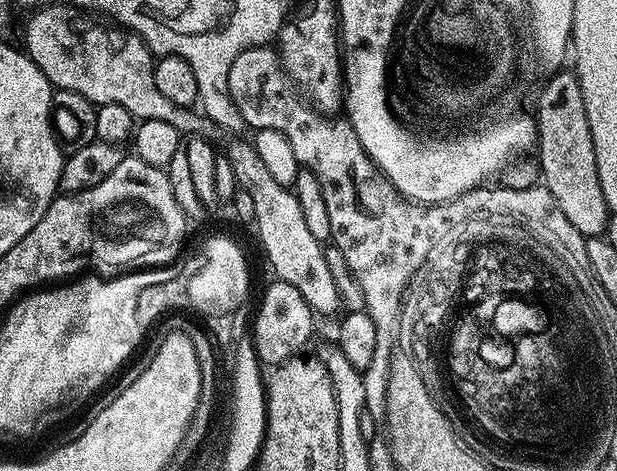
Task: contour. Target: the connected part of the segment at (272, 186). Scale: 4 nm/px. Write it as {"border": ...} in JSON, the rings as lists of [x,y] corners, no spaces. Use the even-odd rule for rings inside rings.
{"border":[[[236,142],[226,149],[226,155],[232,162],[239,187],[251,195],[253,206],[253,225],[256,226],[261,244],[264,246],[274,276],[300,291],[308,306],[319,317],[330,316],[341,309],[342,298],[332,282],[332,270],[328,270],[326,248],[323,241],[312,238],[301,213],[300,202],[296,201],[293,191],[277,182],[268,171],[253,145],[249,142]]]}

